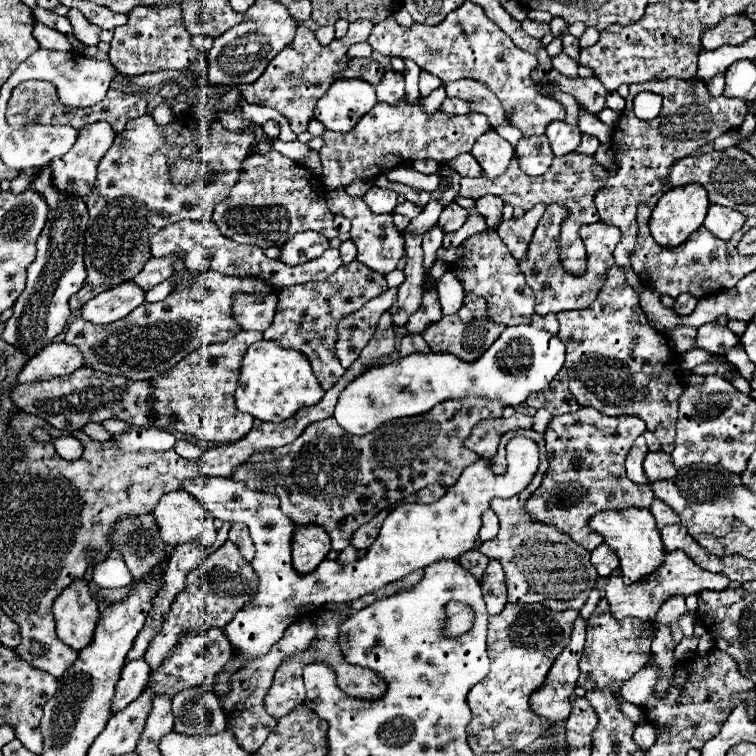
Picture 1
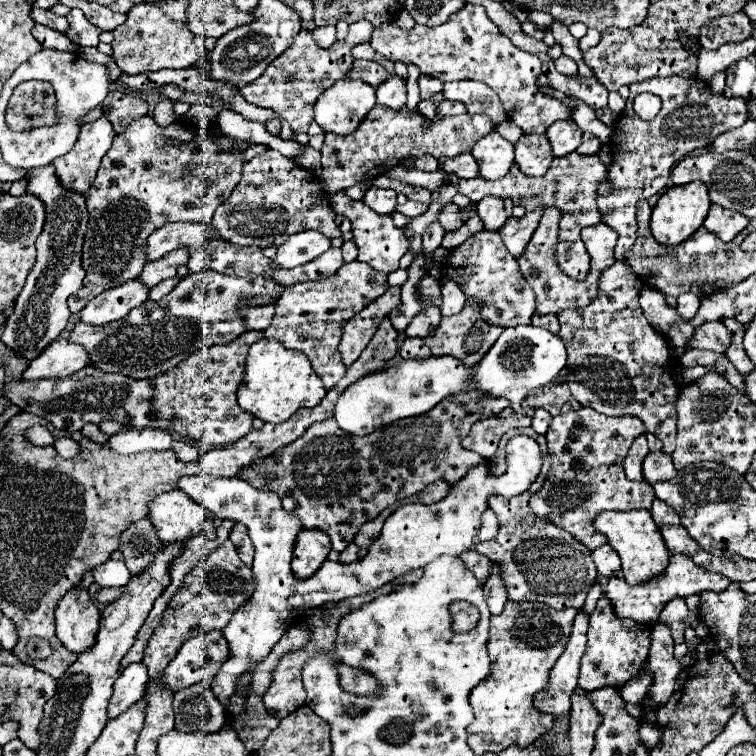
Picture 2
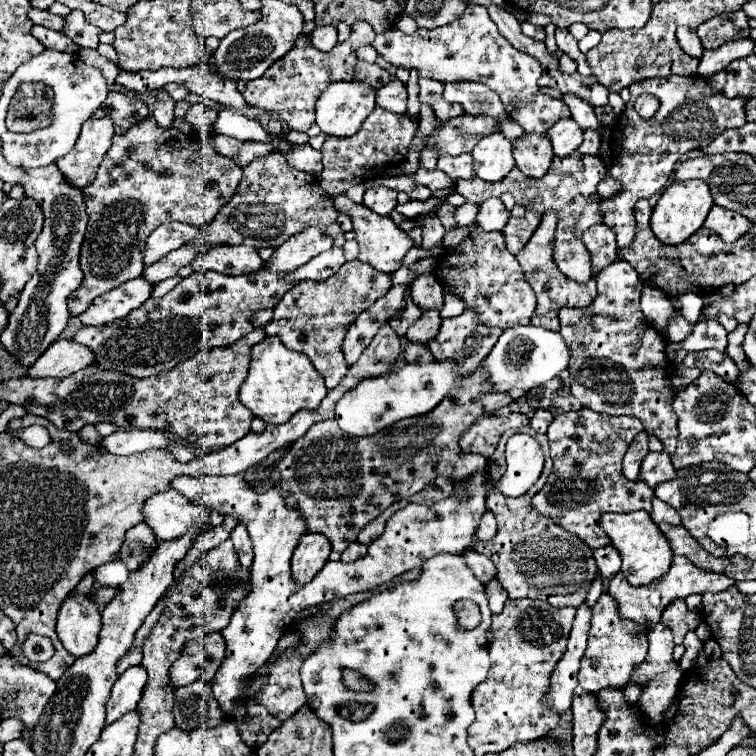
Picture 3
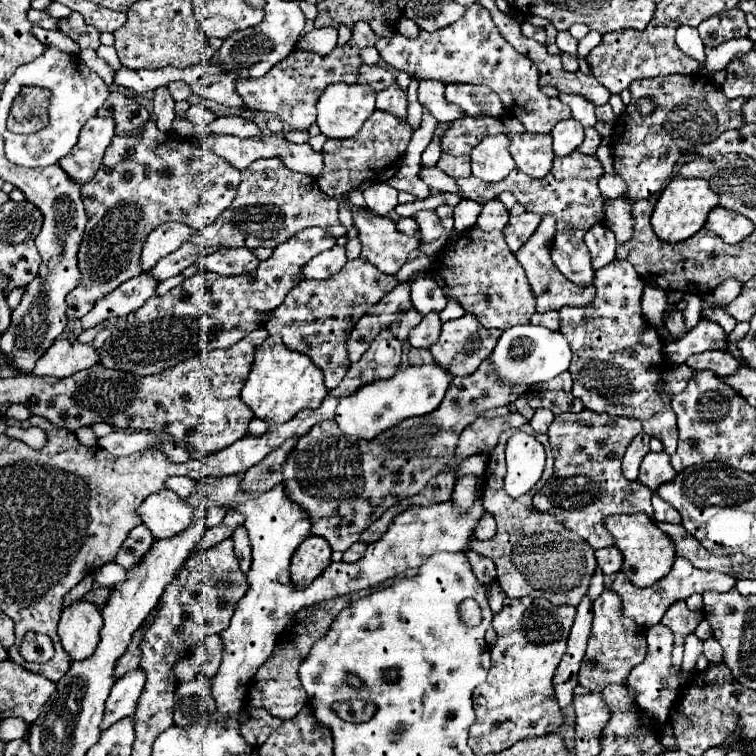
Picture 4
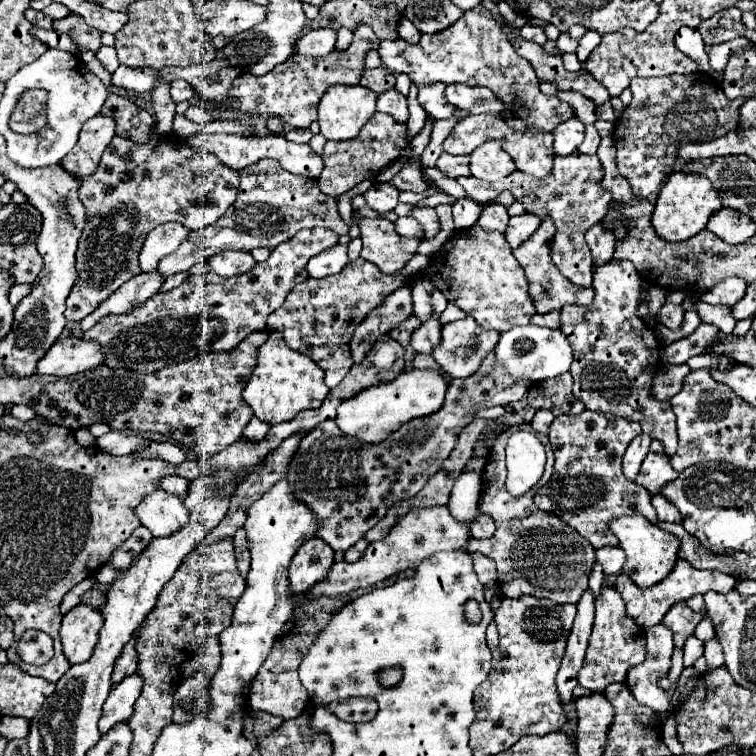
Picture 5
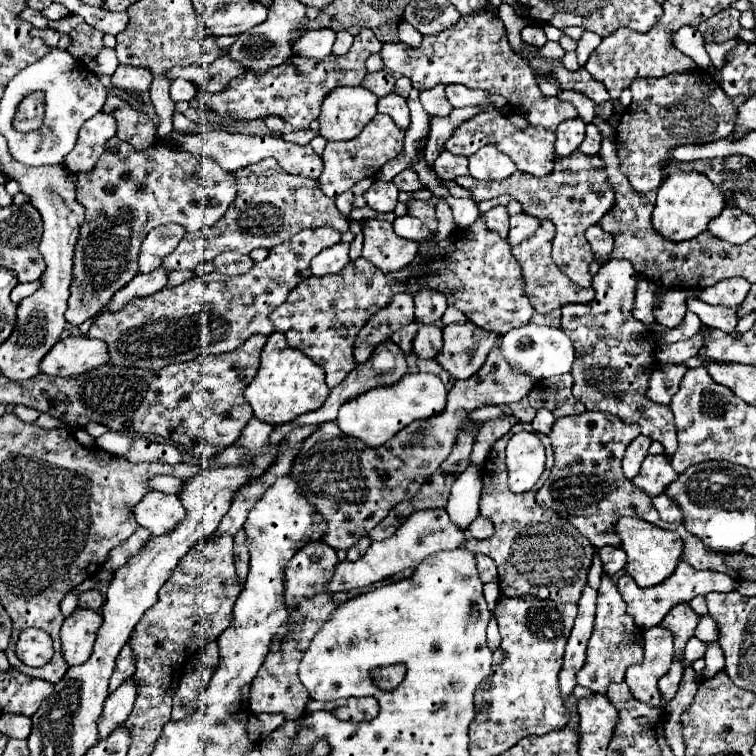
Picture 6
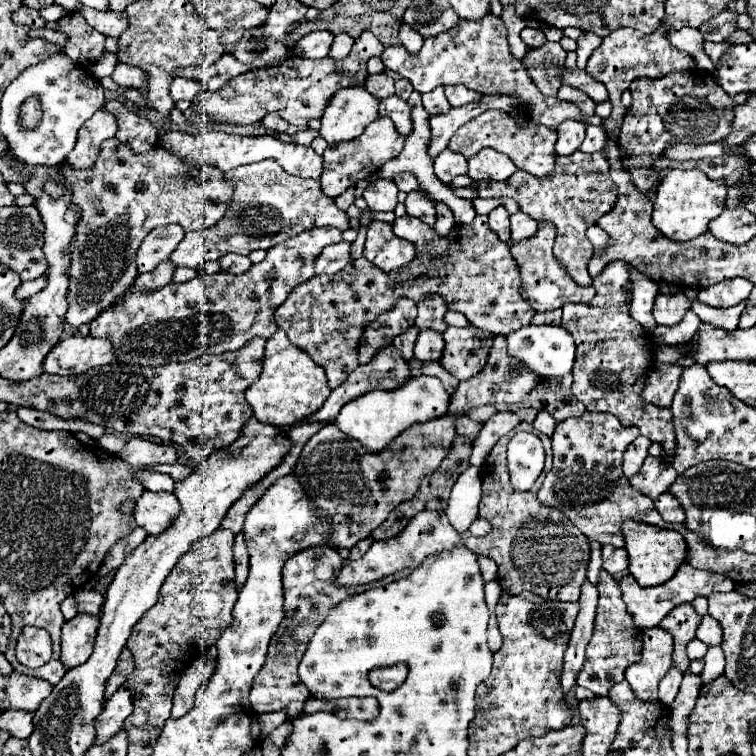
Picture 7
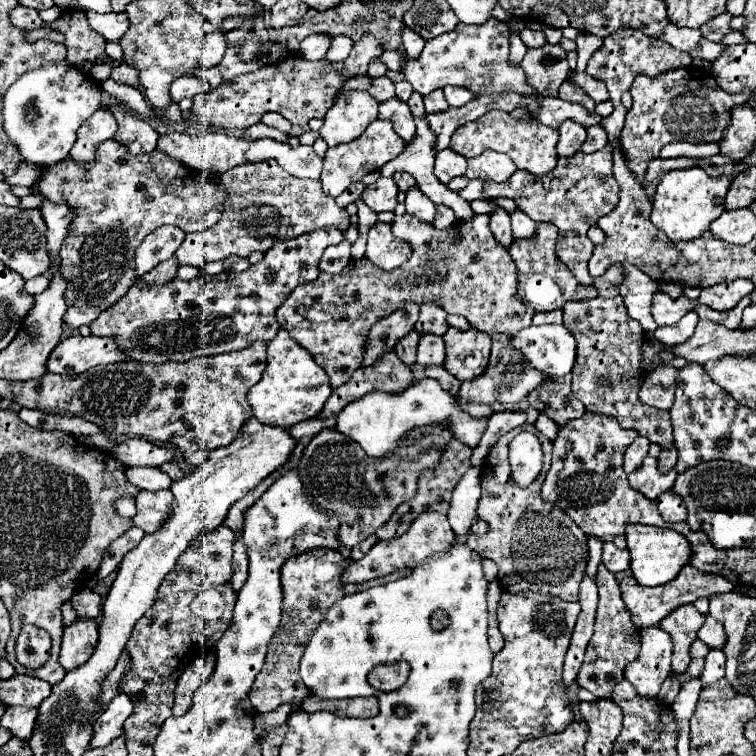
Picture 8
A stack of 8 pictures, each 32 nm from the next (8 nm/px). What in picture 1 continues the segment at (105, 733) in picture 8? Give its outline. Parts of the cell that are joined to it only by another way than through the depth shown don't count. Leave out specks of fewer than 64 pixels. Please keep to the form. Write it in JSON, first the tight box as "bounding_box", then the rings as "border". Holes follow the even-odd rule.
{"bounding_box":[112,658,150,712],"border":[[[144,658],[128,660],[128,664],[122,670],[122,678],[116,684],[116,696],[112,700],[112,712],[118,712],[120,708],[128,706],[132,700],[140,696],[144,690],[144,684],[150,680],[150,666]]]}

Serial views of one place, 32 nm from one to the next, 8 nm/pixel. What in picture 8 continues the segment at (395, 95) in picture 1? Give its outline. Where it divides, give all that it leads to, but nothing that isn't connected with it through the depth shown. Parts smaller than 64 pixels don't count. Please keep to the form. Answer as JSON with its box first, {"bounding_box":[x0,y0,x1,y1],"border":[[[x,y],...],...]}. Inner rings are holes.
{"bounding_box":[380,98,414,142],"border":[[[390,98],[380,102],[380,118],[388,118],[394,124],[396,134],[406,142],[412,138],[414,128],[414,120],[410,114],[410,108],[406,102],[402,102],[400,98]]]}

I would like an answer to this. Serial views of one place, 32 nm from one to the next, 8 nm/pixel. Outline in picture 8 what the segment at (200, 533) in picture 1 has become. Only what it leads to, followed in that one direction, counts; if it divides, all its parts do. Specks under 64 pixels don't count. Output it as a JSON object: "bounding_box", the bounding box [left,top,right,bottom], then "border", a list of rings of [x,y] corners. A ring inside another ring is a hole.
{"bounding_box":[134,490,174,534],"border":[[[140,490],[140,496],[136,496],[134,524],[142,528],[146,534],[152,534],[164,526],[164,522],[172,516],[172,512],[174,512],[174,500],[170,490],[158,490],[158,492]]]}

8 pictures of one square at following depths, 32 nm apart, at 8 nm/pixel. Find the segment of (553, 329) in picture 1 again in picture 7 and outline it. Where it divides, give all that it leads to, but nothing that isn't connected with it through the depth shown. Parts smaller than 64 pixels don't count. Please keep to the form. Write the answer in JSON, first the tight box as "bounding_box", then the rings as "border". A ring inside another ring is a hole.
{"bounding_box":[534,310,560,326],"border":[[[560,310],[546,312],[546,314],[536,314],[534,316],[534,324],[552,324],[552,326],[558,326],[560,324]]]}

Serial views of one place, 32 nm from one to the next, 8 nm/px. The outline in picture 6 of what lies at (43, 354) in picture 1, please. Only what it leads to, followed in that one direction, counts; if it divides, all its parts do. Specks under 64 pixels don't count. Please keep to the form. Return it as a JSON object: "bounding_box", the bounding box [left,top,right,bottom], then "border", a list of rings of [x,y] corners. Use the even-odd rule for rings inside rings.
{"bounding_box":[40,336,108,376],"border":[[[68,336],[64,340],[58,340],[48,356],[44,356],[40,362],[40,372],[52,376],[74,376],[106,362],[108,352],[104,342],[82,336]]]}

